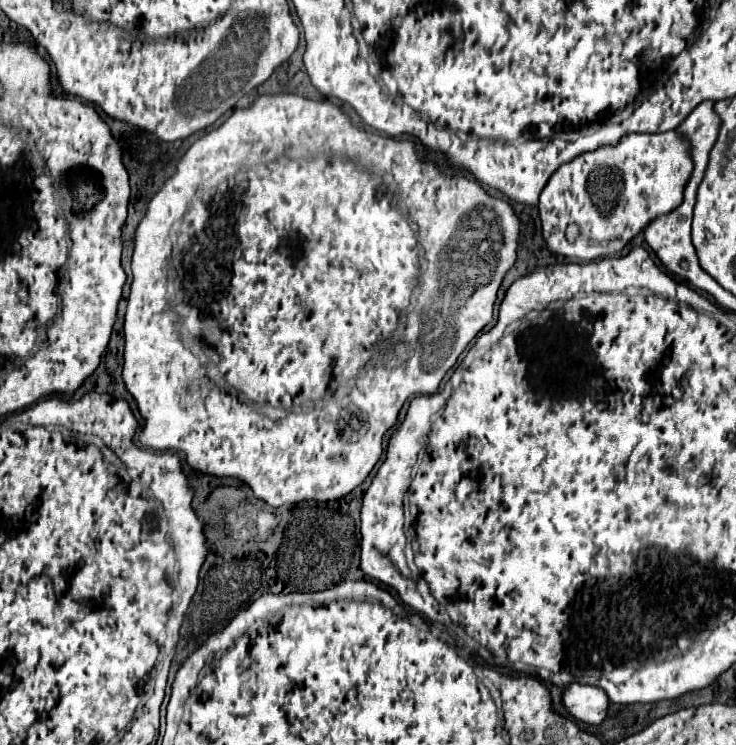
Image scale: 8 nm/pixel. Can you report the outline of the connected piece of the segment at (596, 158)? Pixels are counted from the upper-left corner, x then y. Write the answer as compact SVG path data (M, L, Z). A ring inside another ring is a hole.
M677 130L665 134L627 134L617 144L583 152L561 166L539 198L539 218L547 250L581 262L611 258L641 234L655 218L673 212L683 202L683 190L693 172L691 142Z

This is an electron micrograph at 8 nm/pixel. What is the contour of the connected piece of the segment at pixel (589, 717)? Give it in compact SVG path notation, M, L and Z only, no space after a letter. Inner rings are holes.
M575 682L565 690L563 704L577 720L587 724L601 724L607 718L611 700L601 688Z

